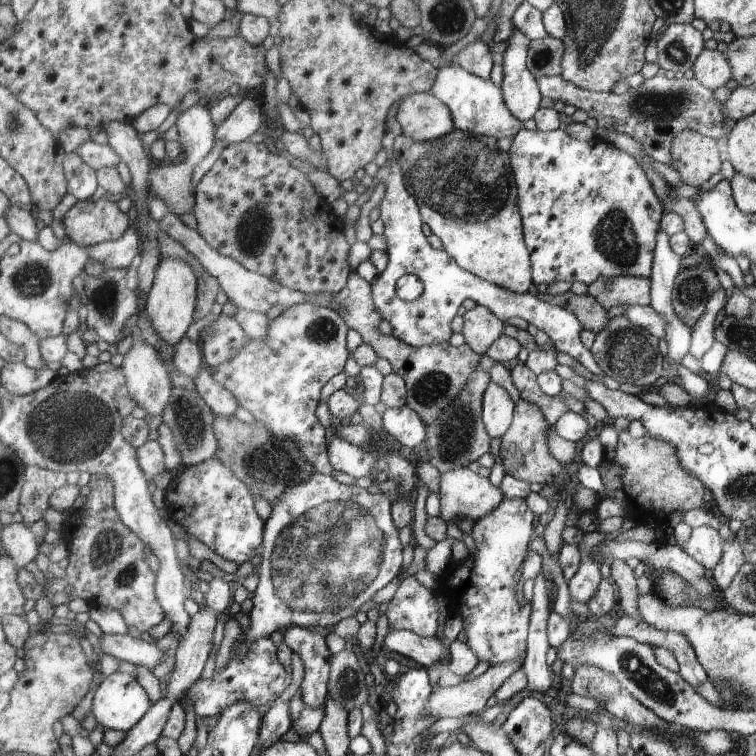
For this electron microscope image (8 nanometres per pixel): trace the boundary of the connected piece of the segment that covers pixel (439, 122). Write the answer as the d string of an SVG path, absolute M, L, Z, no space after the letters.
M427 92L403 99L395 120L400 123L404 136L419 143L442 139L454 130L449 107Z

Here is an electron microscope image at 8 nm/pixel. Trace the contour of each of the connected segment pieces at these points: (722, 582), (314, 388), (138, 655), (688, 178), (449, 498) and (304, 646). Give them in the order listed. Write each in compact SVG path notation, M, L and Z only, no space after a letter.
M737 537L730 542L725 542L723 546L723 555L720 562L709 571L709 577L713 584L722 592L724 592L740 567L746 563L745 556L741 544L737 541Z
M298 303L288 308L270 321L267 338L248 340L227 363L213 370L214 378L226 390L232 392L242 408L246 408L257 422L262 423L270 432L279 437L292 437L298 444L301 453L323 475L330 475L333 470L329 456L326 456L326 432L318 424L316 406L320 400L322 386L336 374L344 370L344 364L350 356L346 348L346 332L349 325L345 319L330 307L319 307L312 303Z
M102 633L99 638L100 649L105 654L110 654L119 660L127 660L136 666L146 666L154 669L160 664L167 643L150 644L145 639L135 639L126 634Z
M684 129L674 136L671 142L671 155L672 164L671 168L678 171L680 174L681 182L697 189L700 186L710 180L716 172L720 173L720 156L718 156L718 150L716 150L716 142L711 137L704 138L704 135Z
M468 467L457 468L441 474L439 481L439 500L441 504L440 518L448 522L448 525L454 530L454 524L462 516L472 518L477 521L484 515L488 515L492 511L501 506L506 496L504 492L488 479L488 477L480 477Z
M292 626L281 632L278 638L286 642L304 664L305 674L299 688L302 702L306 707L325 709L327 682L333 669L333 654L328 650L325 637L315 631Z

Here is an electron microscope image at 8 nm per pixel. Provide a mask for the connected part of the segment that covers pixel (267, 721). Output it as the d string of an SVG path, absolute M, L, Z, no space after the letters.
M288 701L279 702L262 714L259 737L257 738L261 752L276 744L291 729L292 721L288 707Z

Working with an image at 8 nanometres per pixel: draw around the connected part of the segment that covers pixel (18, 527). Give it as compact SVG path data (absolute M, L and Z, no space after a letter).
M25 523L4 525L1 530L1 541L5 554L17 561L18 568L24 568L39 553L36 536Z

